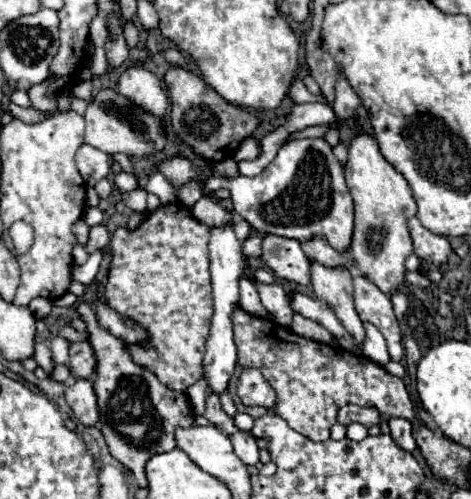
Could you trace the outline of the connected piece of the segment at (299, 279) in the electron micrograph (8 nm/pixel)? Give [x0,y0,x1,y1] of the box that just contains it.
[262,235,310,285]

